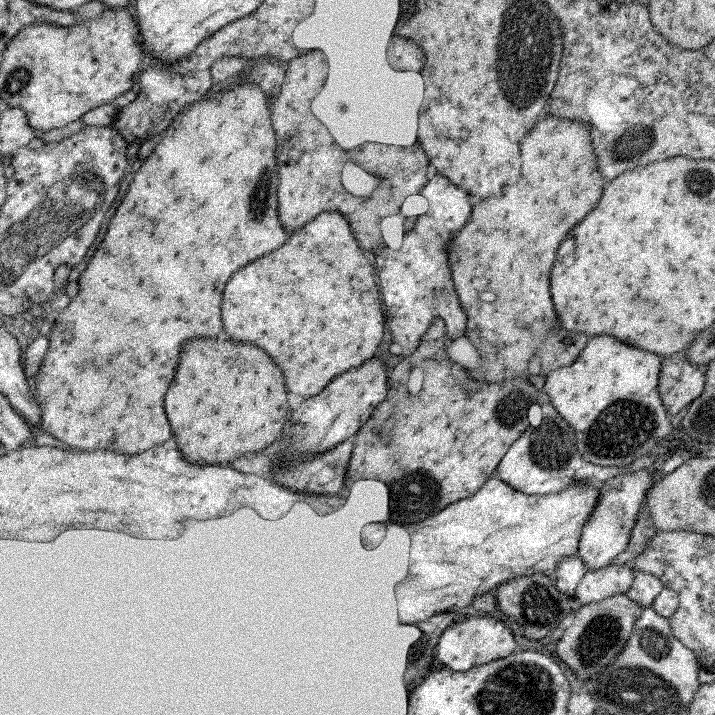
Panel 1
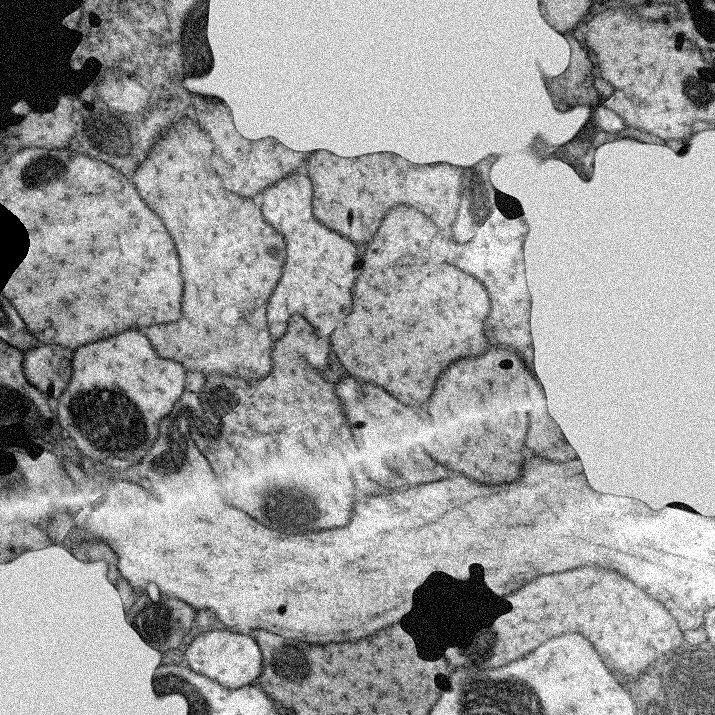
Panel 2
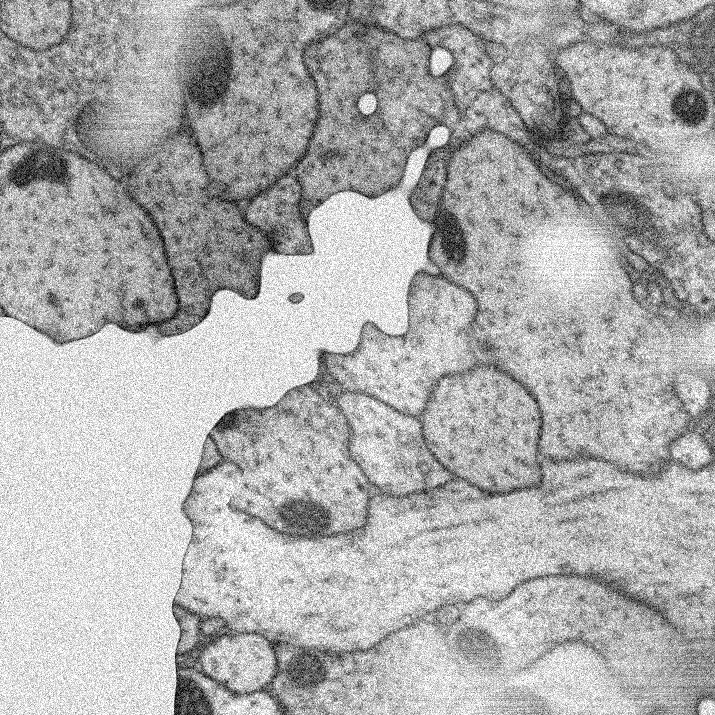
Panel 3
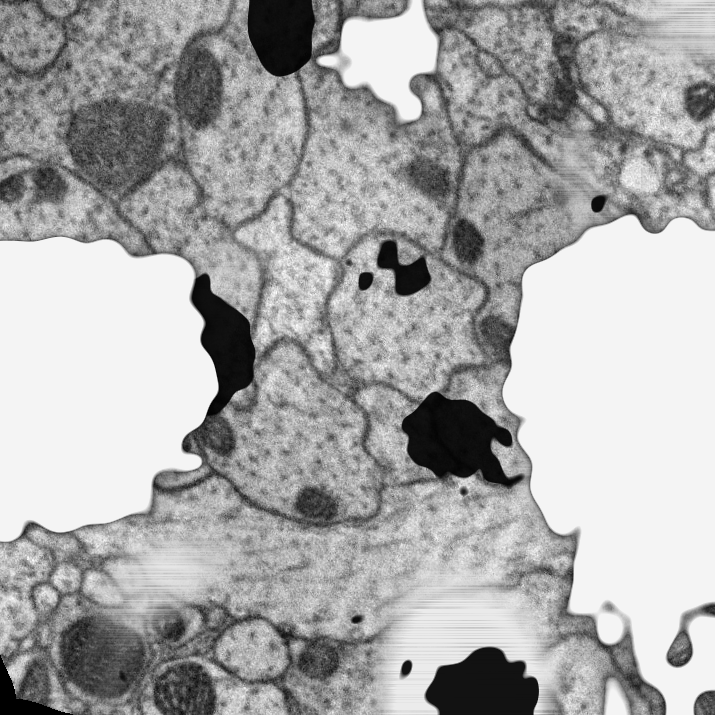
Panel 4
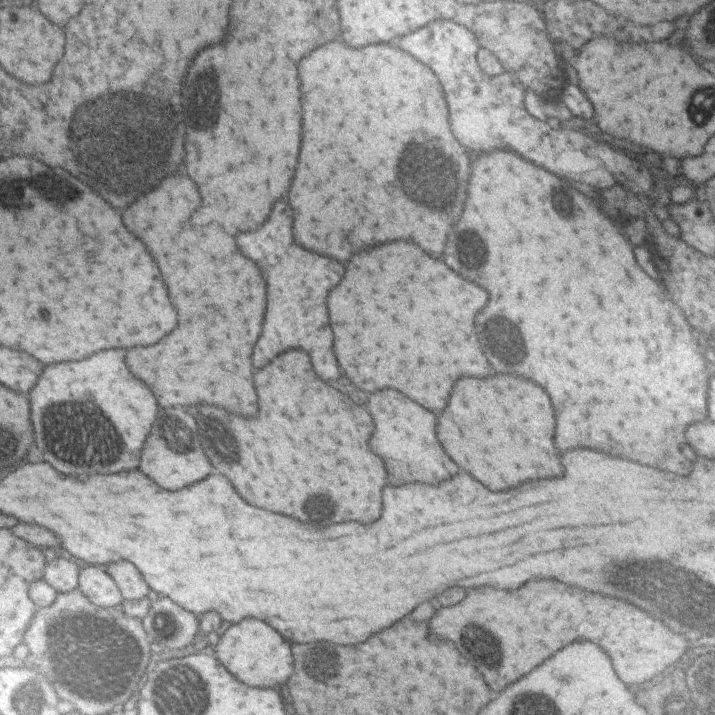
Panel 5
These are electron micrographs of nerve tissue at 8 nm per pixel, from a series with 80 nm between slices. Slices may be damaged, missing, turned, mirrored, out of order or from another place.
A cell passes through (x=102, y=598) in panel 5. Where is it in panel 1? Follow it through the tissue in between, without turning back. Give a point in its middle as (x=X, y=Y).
(x=594, y=585)

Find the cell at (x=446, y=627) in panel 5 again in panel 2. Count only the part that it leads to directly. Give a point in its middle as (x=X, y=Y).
(x=628, y=630)

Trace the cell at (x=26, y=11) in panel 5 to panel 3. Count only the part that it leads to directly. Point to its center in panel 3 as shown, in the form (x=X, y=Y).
(x=31, y=15)

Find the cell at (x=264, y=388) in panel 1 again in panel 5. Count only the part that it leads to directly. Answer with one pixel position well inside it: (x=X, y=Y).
(x=497, y=451)

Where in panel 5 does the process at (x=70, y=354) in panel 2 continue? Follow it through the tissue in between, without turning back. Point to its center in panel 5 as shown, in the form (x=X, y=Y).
(x=17, y=371)

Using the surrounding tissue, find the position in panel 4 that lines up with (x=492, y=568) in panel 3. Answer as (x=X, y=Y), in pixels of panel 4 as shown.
(x=501, y=555)

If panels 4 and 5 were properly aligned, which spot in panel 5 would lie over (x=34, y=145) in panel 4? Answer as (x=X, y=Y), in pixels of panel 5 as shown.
(x=34, y=145)

